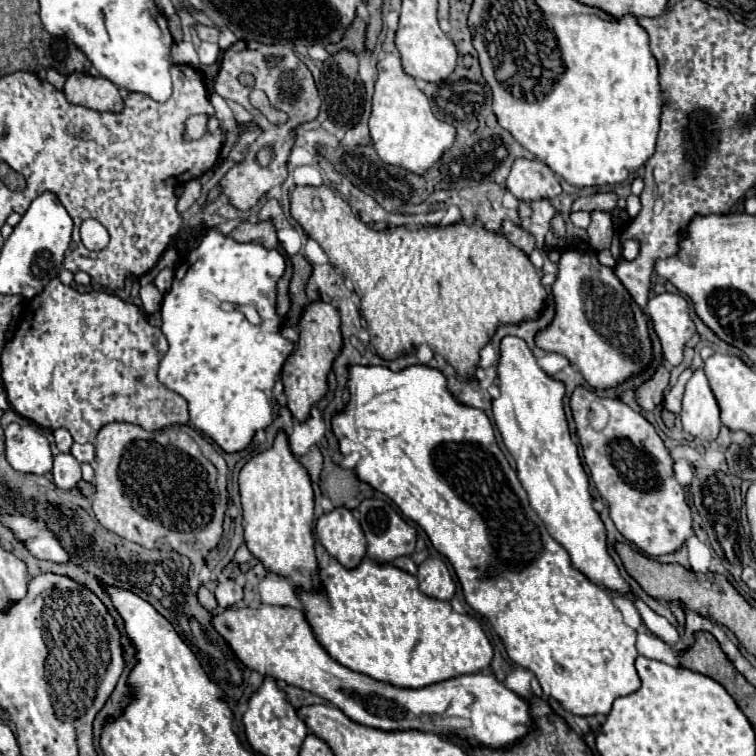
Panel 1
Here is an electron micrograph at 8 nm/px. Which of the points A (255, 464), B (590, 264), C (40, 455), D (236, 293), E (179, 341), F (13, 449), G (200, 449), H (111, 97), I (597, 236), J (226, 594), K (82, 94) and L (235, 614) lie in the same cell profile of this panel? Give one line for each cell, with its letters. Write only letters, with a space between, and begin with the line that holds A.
A
B
C F
D E
G
H K
I
J
L

